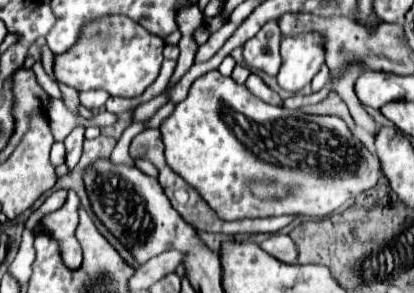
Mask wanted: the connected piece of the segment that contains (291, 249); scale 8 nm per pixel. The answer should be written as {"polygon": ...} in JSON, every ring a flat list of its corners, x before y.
{"polygon":[[276,233,276,235,268,235,260,247,270,253,272,257,284,261,284,263,296,263,298,259,298,249,294,245,294,241,286,235,286,233]]}

